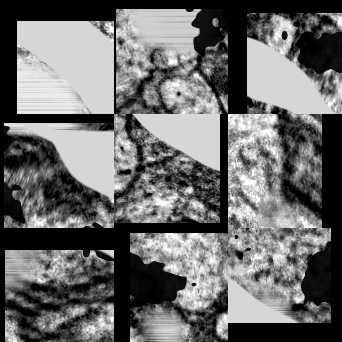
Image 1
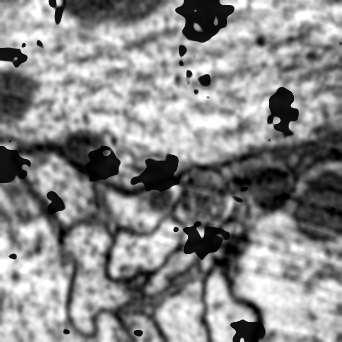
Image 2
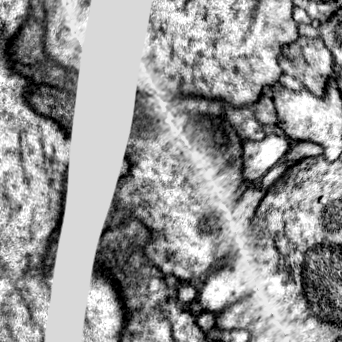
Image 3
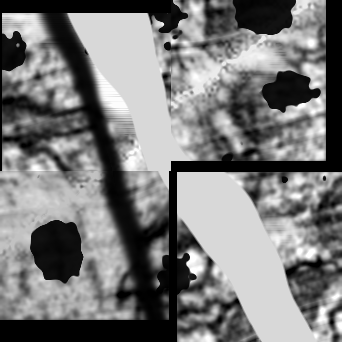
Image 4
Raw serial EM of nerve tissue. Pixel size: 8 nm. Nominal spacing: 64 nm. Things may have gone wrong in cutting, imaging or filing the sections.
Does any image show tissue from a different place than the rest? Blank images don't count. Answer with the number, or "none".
2

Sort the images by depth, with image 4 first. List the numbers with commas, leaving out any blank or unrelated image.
4, 1, 3

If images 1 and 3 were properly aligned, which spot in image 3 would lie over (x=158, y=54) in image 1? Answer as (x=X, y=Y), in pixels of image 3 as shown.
(x=281, y=50)

